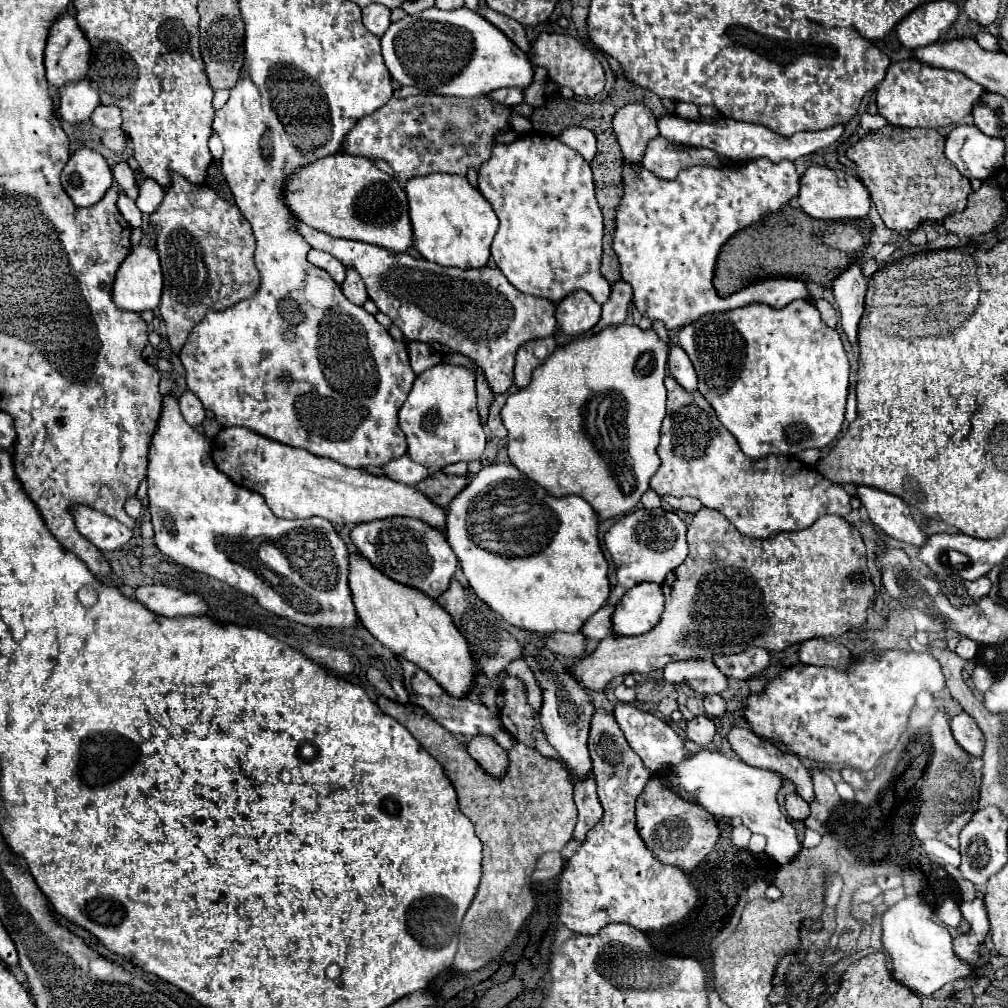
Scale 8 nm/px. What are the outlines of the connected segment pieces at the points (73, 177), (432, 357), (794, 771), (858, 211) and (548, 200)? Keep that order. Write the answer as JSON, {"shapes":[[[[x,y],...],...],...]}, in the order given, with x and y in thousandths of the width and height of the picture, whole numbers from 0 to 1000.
{"shapes":[[[[79,147],[62,169],[62,185],[75,204],[93,204],[111,185],[105,157],[89,147]]],[[[407,339],[405,341],[405,355],[407,355],[407,363],[409,363],[411,371],[419,371],[421,367],[425,367],[437,359],[437,351],[431,349],[421,339]]],[[[726,720],[724,726],[720,728],[720,734],[726,740],[726,744],[730,746],[730,750],[736,752],[740,758],[776,768],[780,774],[790,778],[792,788],[802,798],[810,794],[808,782],[806,782],[806,772],[804,772],[802,764],[796,760],[796,756],[792,754],[792,750],[776,746],[766,736],[752,732],[748,726],[734,722],[734,720]]],[[[804,165],[794,177],[794,206],[802,214],[810,214],[815,218],[857,218],[863,212],[863,192],[859,185],[849,177],[835,169],[819,169],[819,165]]],[[[526,131],[508,143],[490,145],[488,157],[474,169],[474,188],[488,202],[496,224],[488,240],[488,256],[500,274],[514,288],[556,300],[567,288],[577,286],[593,302],[605,294],[605,282],[595,272],[597,260],[597,232],[599,220],[589,194],[589,179],[583,161],[567,147],[558,143],[552,135]]]]}

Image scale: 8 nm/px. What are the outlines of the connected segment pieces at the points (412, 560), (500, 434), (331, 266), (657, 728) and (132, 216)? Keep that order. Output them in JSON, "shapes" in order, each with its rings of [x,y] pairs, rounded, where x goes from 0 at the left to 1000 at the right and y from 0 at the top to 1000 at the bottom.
{"shapes":[[[[381,514],[373,518],[361,518],[349,524],[347,534],[357,550],[389,575],[411,581],[429,593],[435,593],[444,583],[454,562],[454,556],[448,550],[440,530],[423,518],[415,518],[413,514]]],[[[508,383],[502,391],[490,395],[490,399],[488,399],[488,403],[486,403],[486,413],[484,413],[484,421],[482,421],[482,423],[484,423],[484,427],[486,427],[492,435],[496,435],[496,437],[500,437],[500,435],[504,433],[504,429],[502,429],[502,425],[500,425],[500,421],[498,421],[498,415],[496,415],[496,407],[498,407],[504,391],[508,391],[510,387],[512,387],[512,383]]],[[[310,246],[310,248],[306,250],[306,260],[312,262],[312,264],[315,264],[315,266],[319,266],[319,268],[323,268],[335,282],[341,280],[343,266],[341,266],[341,262],[335,260],[329,252],[323,252],[323,250],[319,250],[319,248],[312,248],[312,246]]],[[[613,696],[611,702],[609,702],[609,712],[613,714],[625,742],[637,752],[639,760],[647,766],[647,768],[661,768],[661,764],[675,756],[681,748],[679,748],[679,736],[677,732],[655,712],[643,708],[643,706],[637,706],[625,698],[617,698]]],[[[121,192],[121,194],[117,196],[117,208],[119,208],[119,212],[123,214],[123,218],[125,218],[131,226],[139,226],[139,222],[141,222],[141,212],[139,212],[137,204],[133,202],[133,198],[129,198],[125,192]]]]}

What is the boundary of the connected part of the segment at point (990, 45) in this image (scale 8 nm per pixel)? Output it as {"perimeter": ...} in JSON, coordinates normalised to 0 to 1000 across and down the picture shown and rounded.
{"perimeter":[[[972,28],[966,38],[968,38],[968,42],[970,42],[974,48],[978,48],[978,50],[992,50],[990,40],[988,40],[978,28]]]}

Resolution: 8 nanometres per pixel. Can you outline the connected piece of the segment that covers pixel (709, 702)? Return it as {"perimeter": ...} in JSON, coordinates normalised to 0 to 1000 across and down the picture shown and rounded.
{"perimeter":[[[702,688],[702,690],[698,690],[698,702],[704,710],[714,710],[720,706],[720,696],[712,688]]]}

